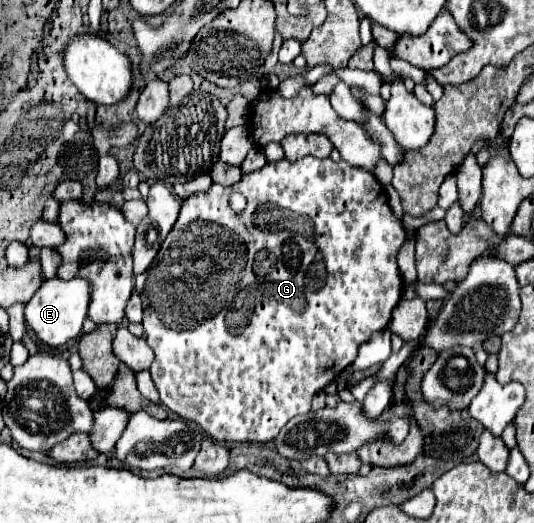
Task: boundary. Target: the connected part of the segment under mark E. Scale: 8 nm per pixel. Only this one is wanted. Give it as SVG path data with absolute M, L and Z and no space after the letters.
M62 278L44 280L44 284L26 304L26 322L44 344L62 346L68 340L74 340L80 336L82 324L88 316L90 294L92 294L90 282L86 280L68 280L68 282Z

